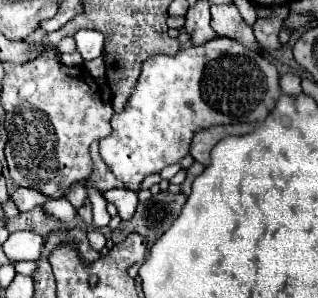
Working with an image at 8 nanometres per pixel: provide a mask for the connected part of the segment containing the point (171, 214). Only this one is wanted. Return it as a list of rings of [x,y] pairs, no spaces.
[[[160,191],[146,203],[138,203],[134,217],[130,221],[122,221],[112,231],[112,241],[120,243],[128,233],[140,233],[148,241],[156,241],[176,221],[184,203],[186,203],[186,195]]]

